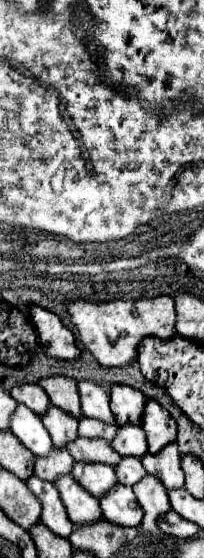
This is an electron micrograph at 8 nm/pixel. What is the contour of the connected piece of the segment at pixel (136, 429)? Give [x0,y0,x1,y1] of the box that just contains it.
[112,424,148,458]

